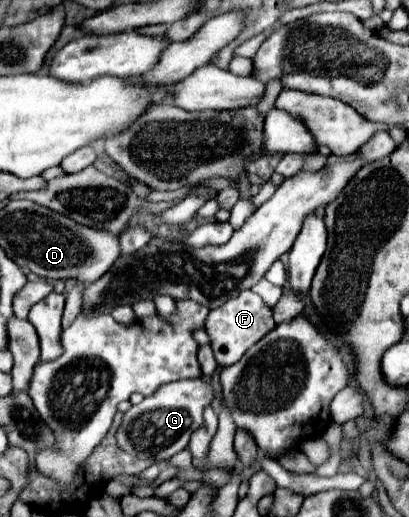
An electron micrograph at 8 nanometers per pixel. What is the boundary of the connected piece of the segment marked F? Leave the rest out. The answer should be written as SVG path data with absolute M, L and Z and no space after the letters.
M242 291L238 297L228 299L228 303L210 311L206 321L206 333L212 339L212 349L220 367L228 367L240 361L240 357L274 327L276 325L272 319L272 309L254 291Z

